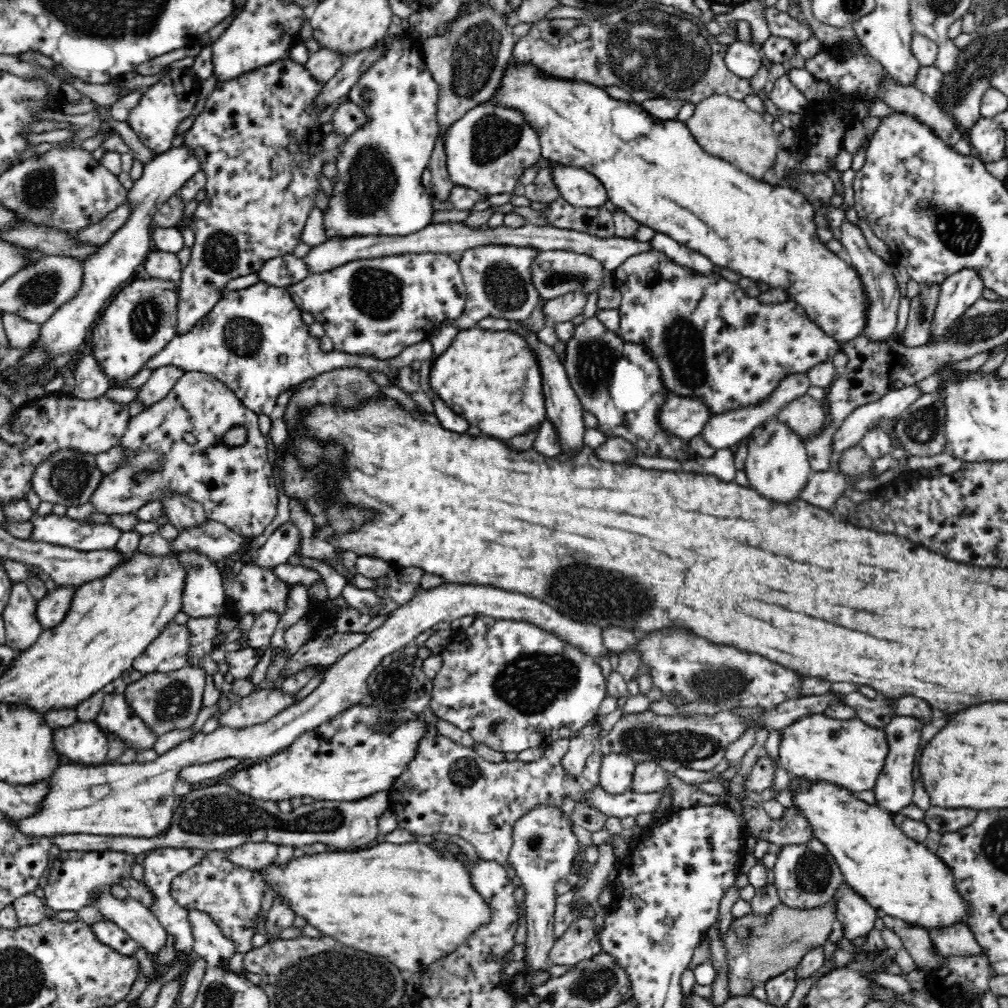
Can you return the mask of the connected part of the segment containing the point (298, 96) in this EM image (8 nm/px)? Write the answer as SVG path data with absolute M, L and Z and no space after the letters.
M290 58L280 59L272 64L255 68L254 70L242 73L238 78L233 78L227 81L218 82L210 96L206 99L203 109L197 114L193 120L191 127L185 129L183 137L183 146L189 148L198 158L200 168L206 177L206 198L199 202L199 206L193 215L193 230L195 233L195 242L191 247L192 255L188 266L183 269L180 286L178 291L178 310L177 310L177 335L187 334L199 322L198 320L204 318L214 305L220 300L224 287L230 280L240 278L240 276L248 276L249 274L258 273L258 270L272 258L278 256L286 256L286 254L293 254L296 245L301 242L302 233L306 225L306 221L310 212L316 207L316 193L320 189L326 189L326 181L322 175L322 166L326 162L336 162L336 158L342 152L342 146L346 142L347 136L342 133L336 133L331 129L327 129L325 125L318 124L318 116L320 116L320 109L314 107L314 98L322 92L322 81L318 81L312 77L312 73L306 69L306 65L296 63Z

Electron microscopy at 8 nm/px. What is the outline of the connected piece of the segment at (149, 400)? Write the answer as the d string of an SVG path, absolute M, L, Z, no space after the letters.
M162 366L153 370L147 382L139 388L135 400L142 402L146 407L156 404L172 390L178 377L181 377L184 373L184 370L175 366Z

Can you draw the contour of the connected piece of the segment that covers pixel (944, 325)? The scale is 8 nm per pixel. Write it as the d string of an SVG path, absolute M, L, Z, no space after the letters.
M970 268L947 276L940 284L930 341L942 338L969 306L982 299L984 288L978 272Z

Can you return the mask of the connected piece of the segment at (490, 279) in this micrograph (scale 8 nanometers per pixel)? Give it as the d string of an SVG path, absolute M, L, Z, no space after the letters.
M487 244L463 252L459 270L465 284L466 300L462 314L453 319L454 327L464 331L486 317L526 320L532 315L541 296L532 283L532 264L540 255L536 247Z

